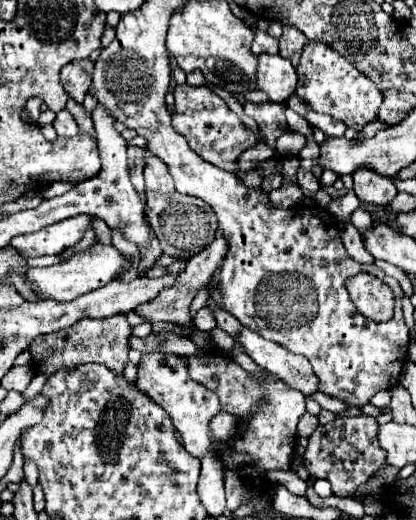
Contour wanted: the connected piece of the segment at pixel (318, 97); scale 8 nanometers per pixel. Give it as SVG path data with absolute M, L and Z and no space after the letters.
M311 40L303 49L297 66L297 88L295 94L315 112L329 114L341 120L347 128L361 132L363 126L377 118L377 110L383 102L383 94L363 72L359 72L345 56L331 46Z

